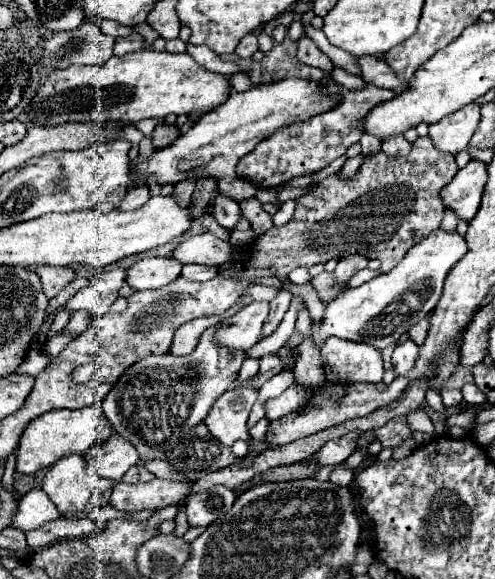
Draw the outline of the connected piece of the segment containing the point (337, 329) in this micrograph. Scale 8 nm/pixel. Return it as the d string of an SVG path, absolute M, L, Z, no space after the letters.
M433 231L433 235L427 235L409 249L395 269L373 277L361 287L345 289L335 301L331 301L325 307L323 325L311 329L315 345L321 347L323 339L329 335L357 343L369 343L377 349L395 345L403 333L425 319L437 305L447 273L467 255L467 251L467 241L457 231Z

